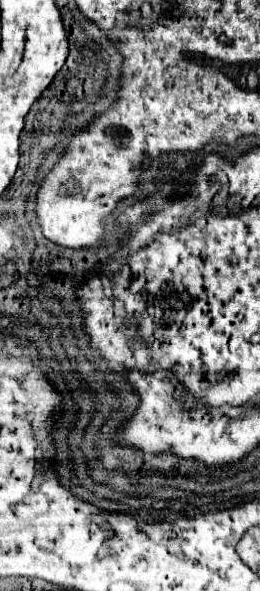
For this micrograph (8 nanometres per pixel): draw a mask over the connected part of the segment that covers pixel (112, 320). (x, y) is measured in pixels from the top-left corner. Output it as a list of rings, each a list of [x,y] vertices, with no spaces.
[[[88,277],[88,283],[78,289],[78,297],[82,301],[82,307],[88,315],[86,327],[88,327],[88,335],[92,341],[94,349],[100,349],[104,359],[110,361],[110,371],[118,371],[124,373],[126,367],[132,367],[132,371],[136,371],[136,357],[134,357],[134,345],[132,339],[126,335],[126,325],[118,325],[116,323],[116,313],[114,313],[114,297],[106,295],[104,291],[104,281],[100,277]]]

